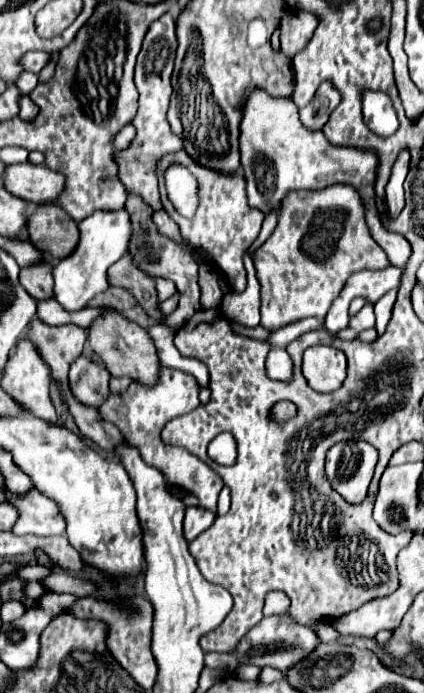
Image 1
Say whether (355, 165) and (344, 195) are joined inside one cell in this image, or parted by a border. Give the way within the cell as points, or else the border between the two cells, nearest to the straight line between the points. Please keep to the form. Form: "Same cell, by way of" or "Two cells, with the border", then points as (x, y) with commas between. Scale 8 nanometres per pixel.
Two cells, with the border (305, 190), (323, 190), (324, 187), (337, 184), (355, 187), (355, 190), (360, 194), (363, 206), (365, 206), (365, 220), (368, 227)

